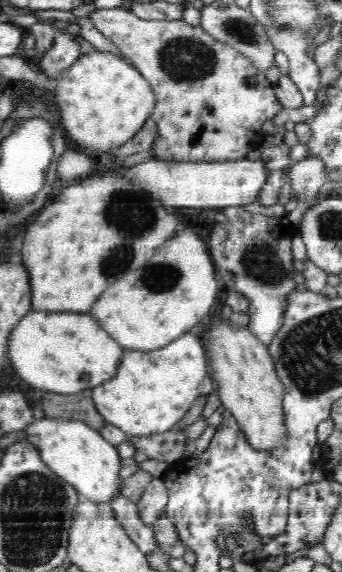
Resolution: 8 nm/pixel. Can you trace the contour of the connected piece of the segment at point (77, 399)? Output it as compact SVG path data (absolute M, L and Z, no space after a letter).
M84 388L72 394L46 392L46 396L42 396L42 406L46 415L66 415L68 418L82 419L96 429L104 422L104 417L93 402L92 388Z

